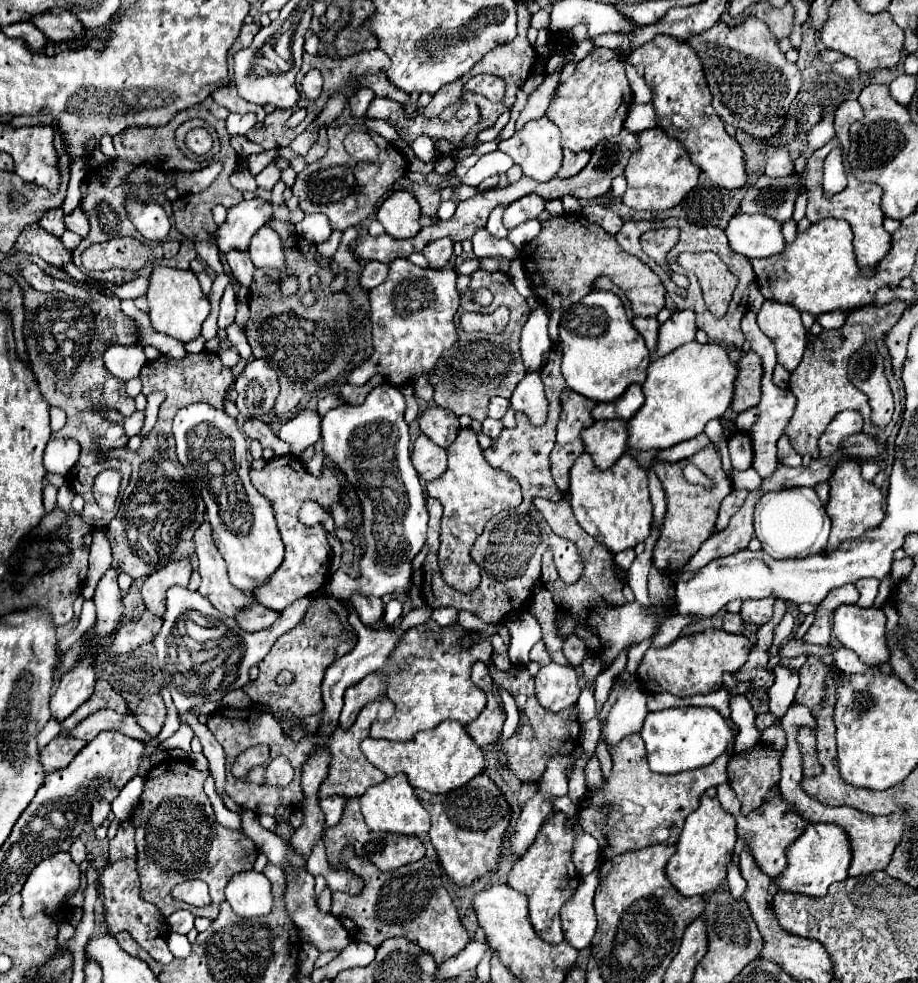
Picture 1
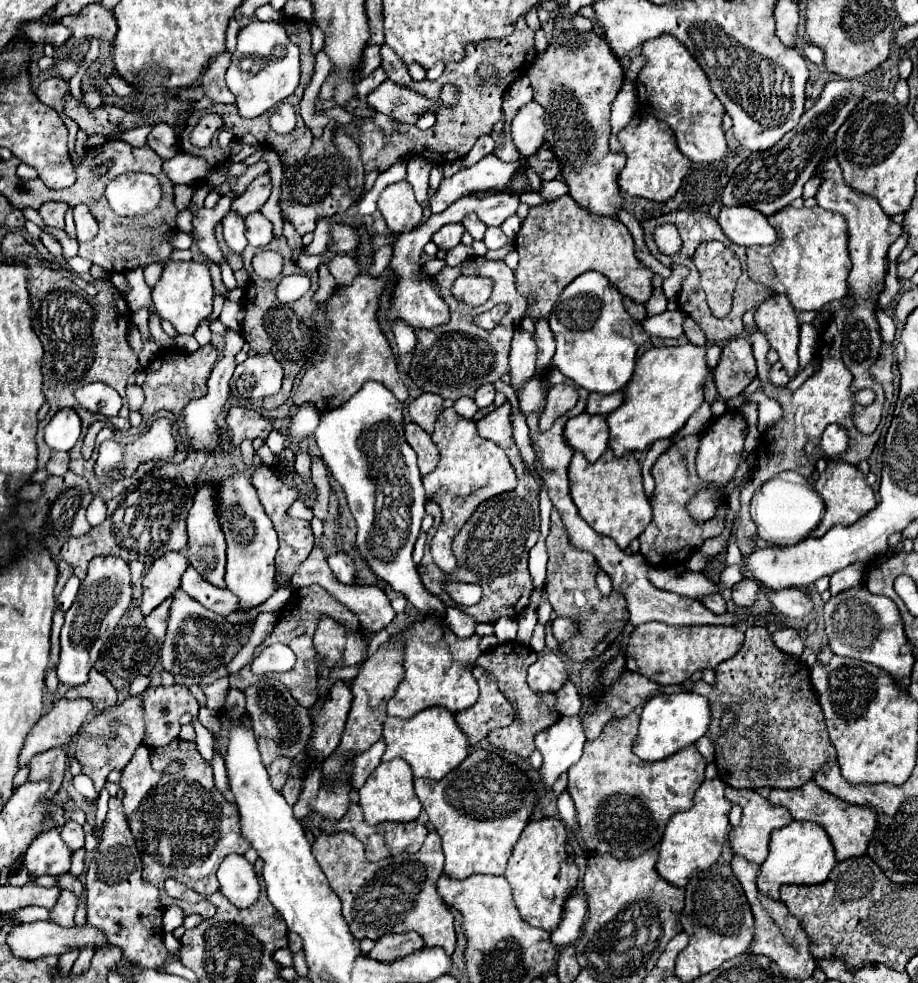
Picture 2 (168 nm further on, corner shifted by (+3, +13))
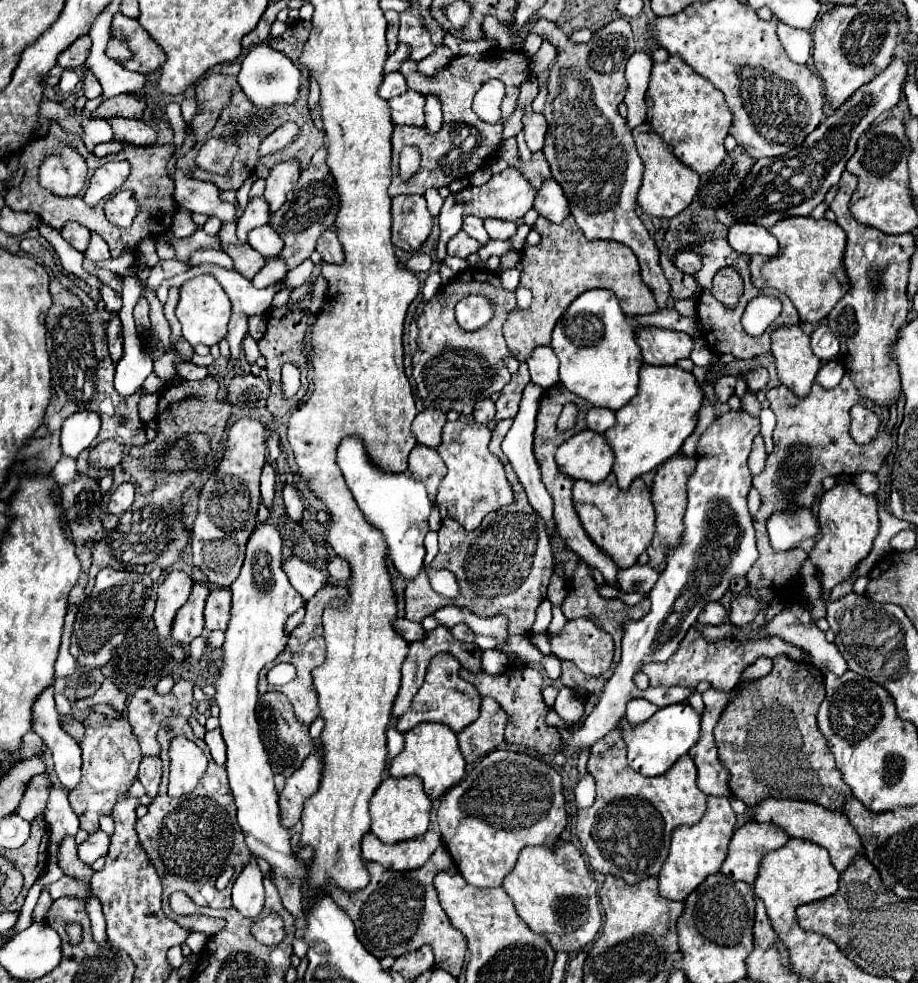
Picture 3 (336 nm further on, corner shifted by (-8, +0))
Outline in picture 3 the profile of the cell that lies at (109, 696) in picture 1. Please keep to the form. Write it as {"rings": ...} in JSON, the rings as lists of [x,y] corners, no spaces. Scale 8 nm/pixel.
{"rings":[[[105,679],[103,685],[97,689],[95,695],[85,697],[85,699],[79,699],[79,701],[75,703],[75,707],[83,711],[83,709],[89,709],[89,707],[93,707],[93,705],[97,705],[97,703],[107,703],[107,705],[111,705],[115,711],[123,713],[123,711],[125,711],[125,703],[127,703],[127,695],[125,695],[123,691],[119,691],[117,685],[115,685],[111,679]]]}

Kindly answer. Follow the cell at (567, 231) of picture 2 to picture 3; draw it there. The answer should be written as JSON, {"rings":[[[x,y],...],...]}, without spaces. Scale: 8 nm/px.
{"rings":[[[569,215],[563,223],[553,225],[551,221],[539,217],[535,229],[541,233],[539,245],[529,245],[521,251],[523,273],[519,285],[533,293],[533,301],[525,311],[509,313],[503,323],[503,335],[511,355],[517,361],[527,361],[529,353],[537,345],[551,343],[551,331],[563,311],[589,289],[609,289],[617,295],[619,305],[627,317],[647,315],[657,311],[657,303],[649,287],[641,281],[637,257],[633,251],[617,241],[589,241],[583,237],[583,231],[575,225],[575,219]]]}

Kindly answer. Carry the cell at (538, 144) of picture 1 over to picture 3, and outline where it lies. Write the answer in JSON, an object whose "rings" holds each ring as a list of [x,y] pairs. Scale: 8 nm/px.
{"rings":[[[529,113],[523,115],[523,133],[525,133],[525,143],[531,151],[541,151],[543,141],[545,141],[545,131],[547,131],[547,121],[543,113]]]}

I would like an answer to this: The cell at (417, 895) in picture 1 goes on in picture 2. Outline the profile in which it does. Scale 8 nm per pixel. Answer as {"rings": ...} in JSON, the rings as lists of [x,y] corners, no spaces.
{"rings":[[[340,832],[340,834],[320,834],[316,842],[312,844],[312,854],[318,860],[322,872],[328,878],[330,888],[338,894],[342,902],[342,914],[350,926],[350,932],[362,940],[362,938],[380,938],[382,934],[390,932],[418,932],[426,946],[440,946],[446,950],[446,954],[454,952],[456,946],[456,932],[454,932],[454,916],[450,908],[440,900],[440,894],[436,892],[436,880],[442,874],[442,864],[444,864],[444,854],[440,846],[440,836],[436,832],[428,832],[422,848],[414,854],[400,854],[392,856],[380,862],[370,862],[364,856],[364,846],[356,836],[350,832]]]}

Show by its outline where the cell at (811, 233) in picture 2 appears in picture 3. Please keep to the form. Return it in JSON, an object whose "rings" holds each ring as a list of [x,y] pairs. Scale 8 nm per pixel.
{"rings":[[[787,217],[787,221],[775,223],[769,231],[779,241],[779,253],[763,261],[761,257],[751,257],[749,267],[753,285],[759,289],[773,287],[785,293],[795,305],[801,323],[807,321],[815,325],[823,321],[849,289],[841,263],[845,251],[845,231],[825,217]]]}

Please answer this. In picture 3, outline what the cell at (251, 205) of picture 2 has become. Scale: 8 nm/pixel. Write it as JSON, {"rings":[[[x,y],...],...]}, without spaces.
{"rings":[[[283,161],[281,165],[271,167],[271,173],[267,177],[267,187],[263,193],[271,205],[271,213],[275,213],[285,203],[285,197],[297,185],[299,175],[301,175],[299,161]]]}

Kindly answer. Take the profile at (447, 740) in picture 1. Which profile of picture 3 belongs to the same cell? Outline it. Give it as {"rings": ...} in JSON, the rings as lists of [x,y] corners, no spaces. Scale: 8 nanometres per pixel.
{"rings":[[[419,723],[415,729],[405,733],[405,747],[395,759],[391,759],[387,771],[391,777],[421,777],[427,797],[439,799],[445,791],[449,791],[465,777],[465,759],[457,747],[457,735],[447,725]]]}

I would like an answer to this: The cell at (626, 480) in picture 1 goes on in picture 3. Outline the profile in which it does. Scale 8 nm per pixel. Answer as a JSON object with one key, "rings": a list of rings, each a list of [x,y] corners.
{"rings":[[[609,473],[601,483],[589,481],[575,481],[573,485],[573,505],[579,515],[579,521],[589,535],[589,539],[605,551],[613,561],[627,569],[637,563],[639,555],[649,547],[653,533],[655,533],[655,513],[651,503],[651,493],[645,487],[643,479],[635,479],[629,491],[621,491],[617,487],[615,475]]]}

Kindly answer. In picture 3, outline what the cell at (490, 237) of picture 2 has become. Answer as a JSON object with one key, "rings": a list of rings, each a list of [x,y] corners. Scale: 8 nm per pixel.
{"rings":[[[516,268],[506,269],[500,273],[500,279],[503,287],[514,291],[519,284],[521,272]]]}

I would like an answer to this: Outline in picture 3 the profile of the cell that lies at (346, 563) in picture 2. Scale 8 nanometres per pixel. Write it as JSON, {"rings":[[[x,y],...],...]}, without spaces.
{"rings":[[[333,557],[329,563],[327,563],[327,573],[337,579],[337,581],[347,581],[347,577],[351,575],[351,569],[349,569],[349,563],[341,557]]]}

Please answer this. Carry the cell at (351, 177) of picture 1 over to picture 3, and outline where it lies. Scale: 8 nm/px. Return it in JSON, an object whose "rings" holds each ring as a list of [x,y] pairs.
{"rings":[[[325,149],[315,151],[309,167],[303,169],[303,173],[301,173],[297,187],[287,195],[287,201],[281,205],[281,209],[277,213],[271,213],[271,217],[269,217],[269,225],[285,241],[285,247],[279,253],[279,257],[285,261],[287,269],[293,269],[293,267],[301,265],[305,259],[309,259],[311,251],[315,249],[317,237],[323,231],[335,227],[335,215],[339,211],[339,197],[335,191],[333,175],[331,175],[329,167],[325,165],[325,155],[327,155]]]}

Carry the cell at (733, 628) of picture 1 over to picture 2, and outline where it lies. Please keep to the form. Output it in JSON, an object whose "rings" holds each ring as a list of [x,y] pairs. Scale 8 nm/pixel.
{"rings":[[[710,594],[710,596],[706,596],[702,604],[704,604],[708,610],[712,610],[714,614],[724,614],[724,612],[728,612],[726,602],[724,602],[724,598],[722,598],[720,594]]]}

